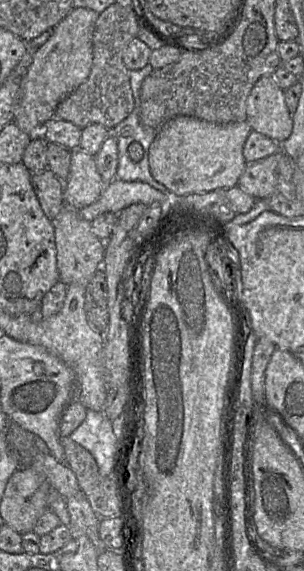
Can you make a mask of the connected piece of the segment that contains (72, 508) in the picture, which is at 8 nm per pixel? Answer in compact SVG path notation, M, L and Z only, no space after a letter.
M80 490L74 496L66 499L67 510L70 515L69 528L72 538L86 535L99 549L99 554L106 548L99 536L99 518L94 513L85 494Z

